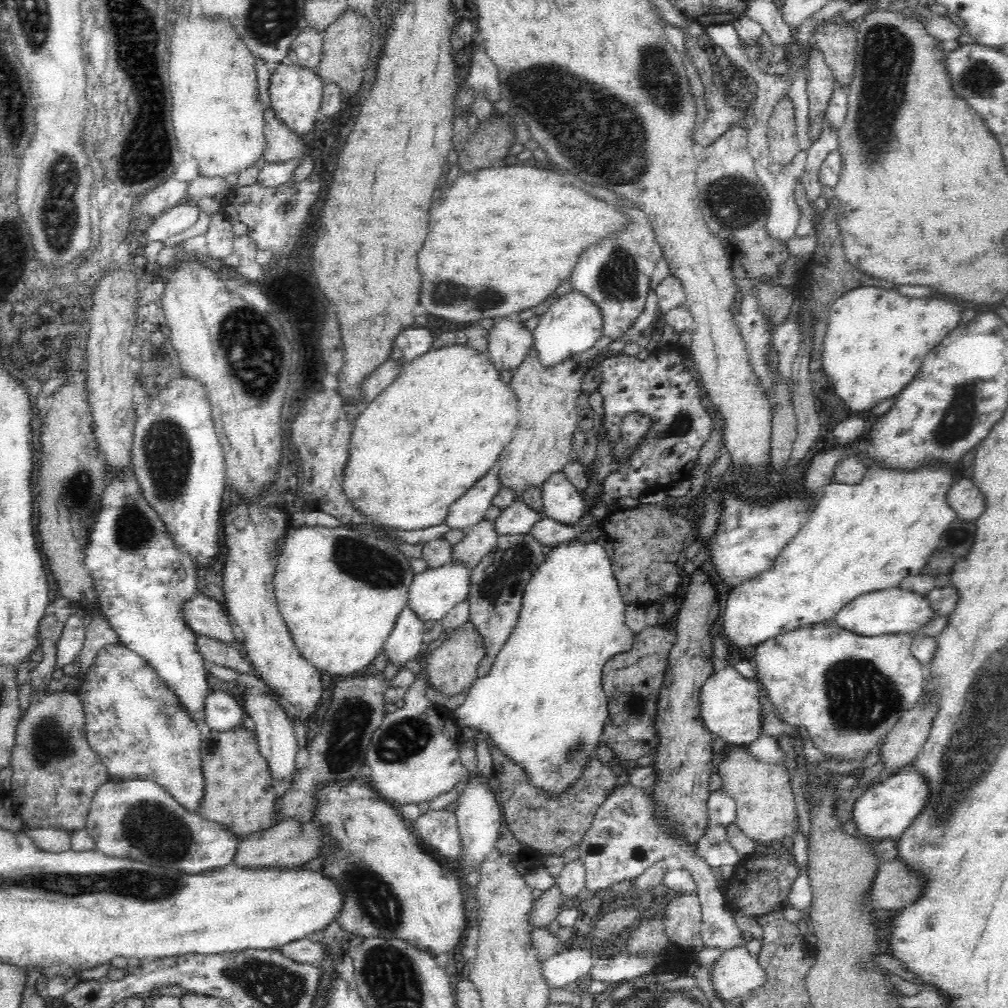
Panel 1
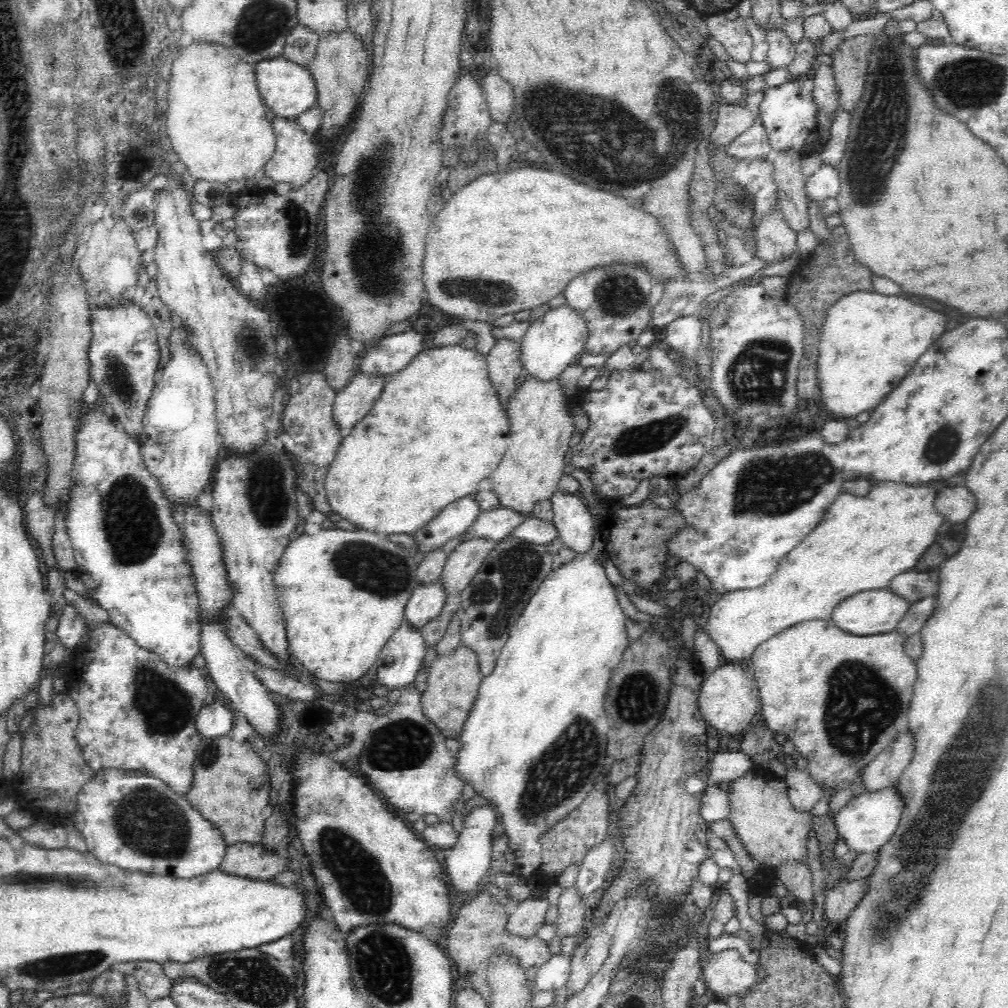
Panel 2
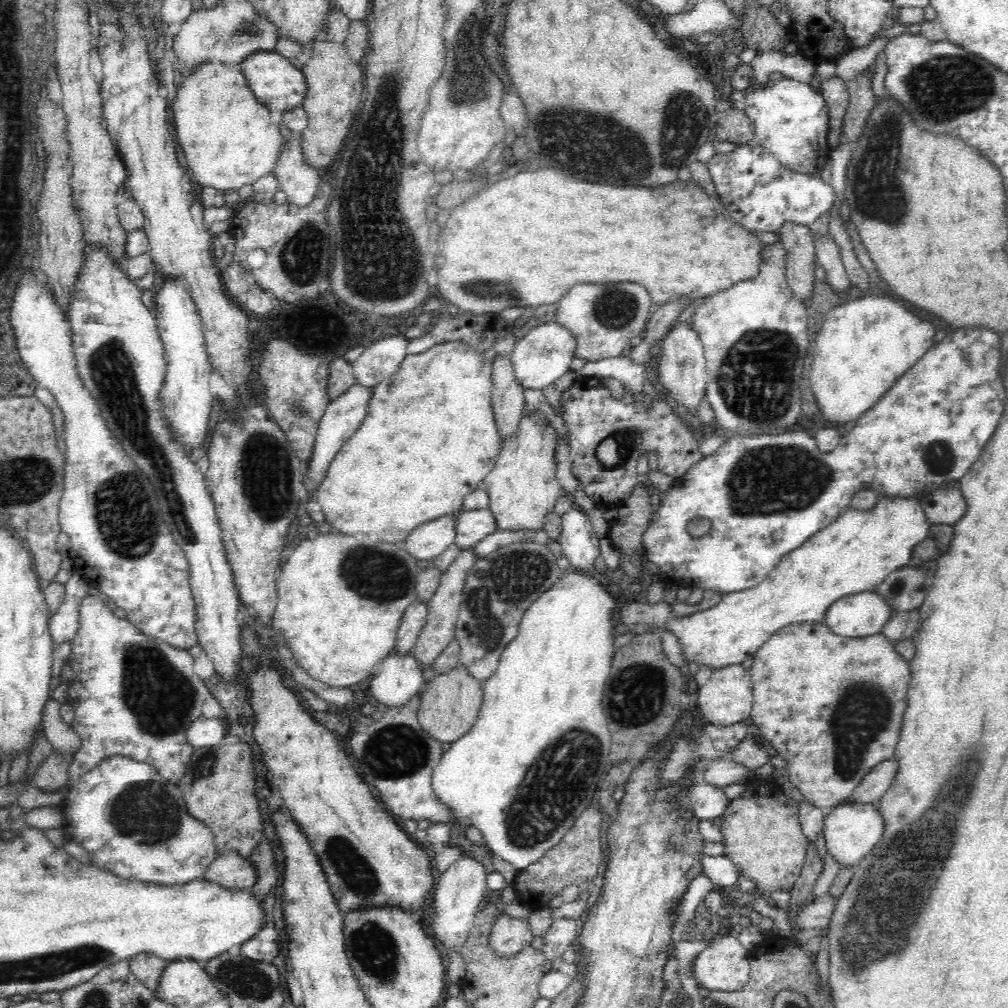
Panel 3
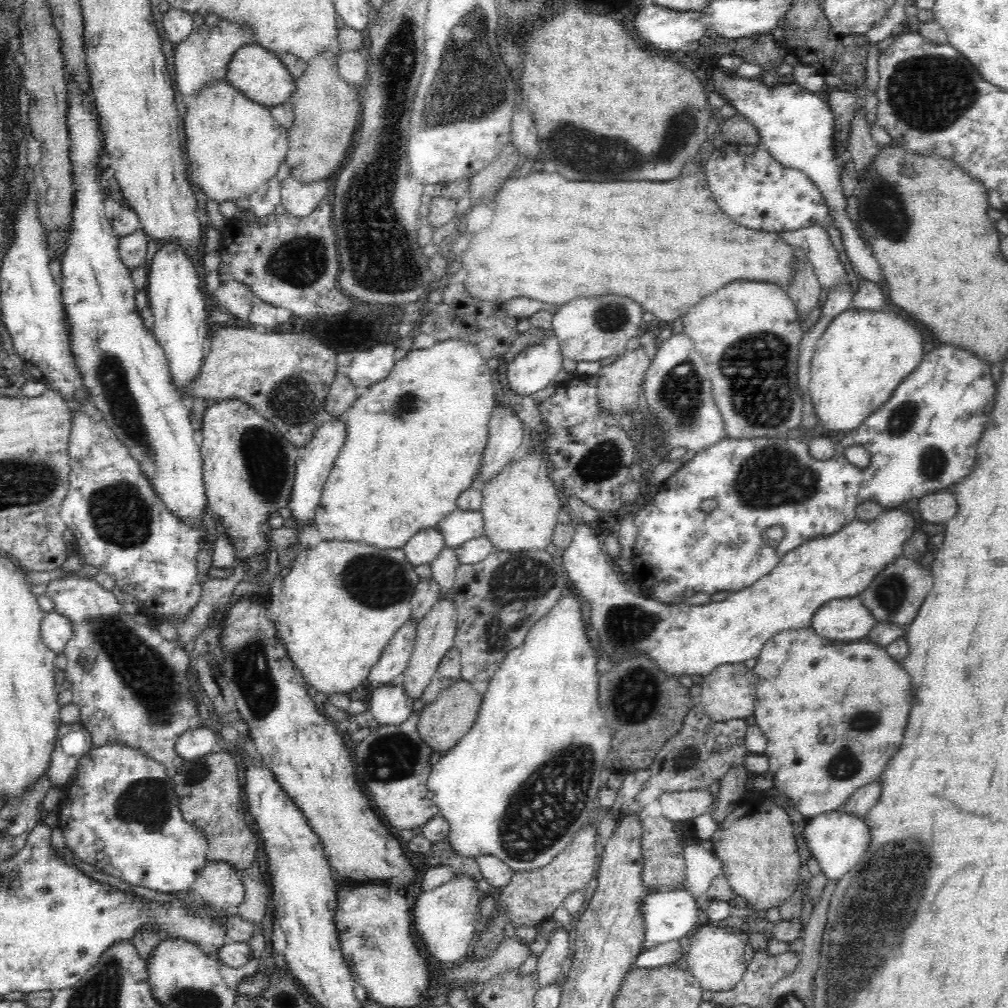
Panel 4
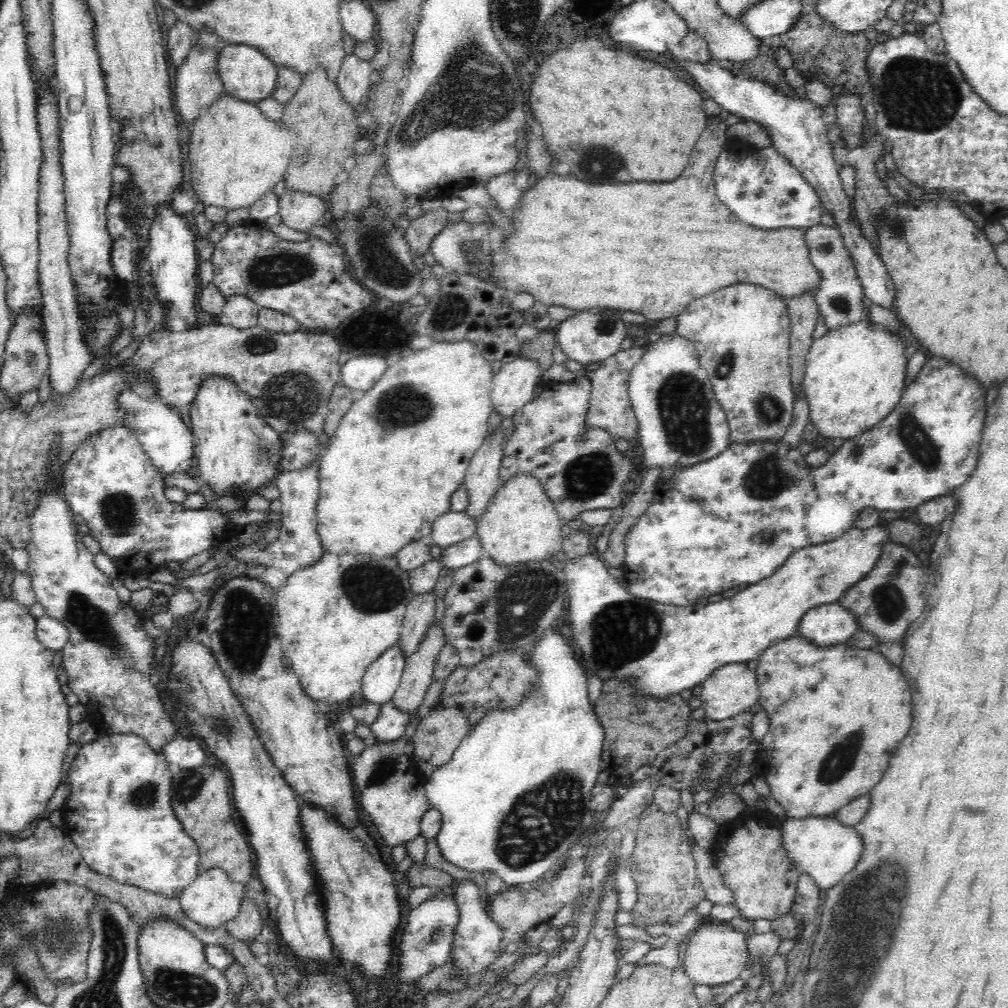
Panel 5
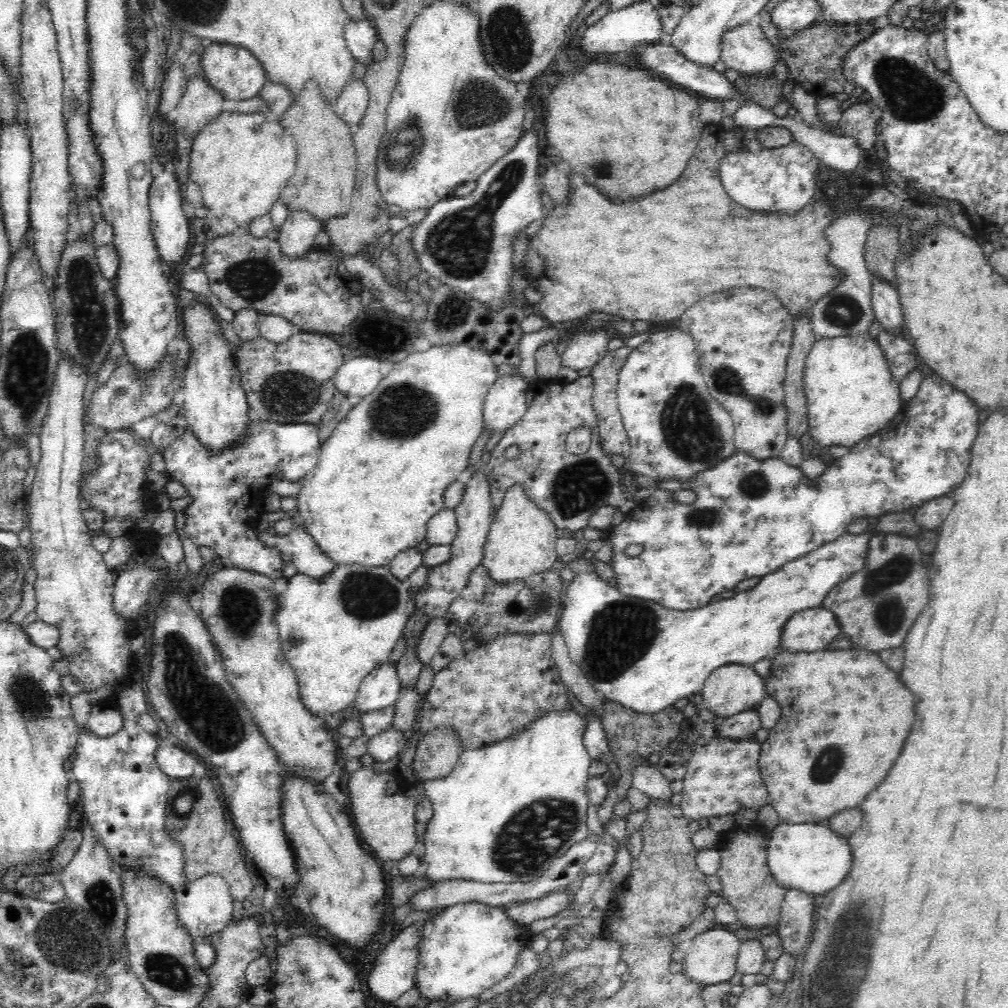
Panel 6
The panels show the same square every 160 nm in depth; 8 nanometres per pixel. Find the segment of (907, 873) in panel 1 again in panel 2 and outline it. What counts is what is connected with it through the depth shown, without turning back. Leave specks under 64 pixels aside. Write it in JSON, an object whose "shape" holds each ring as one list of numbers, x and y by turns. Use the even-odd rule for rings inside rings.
{"shape":[[868,877,840,882,839,886,826,895,824,914,828,922,840,927,848,920,848,914,863,902,871,890]]}

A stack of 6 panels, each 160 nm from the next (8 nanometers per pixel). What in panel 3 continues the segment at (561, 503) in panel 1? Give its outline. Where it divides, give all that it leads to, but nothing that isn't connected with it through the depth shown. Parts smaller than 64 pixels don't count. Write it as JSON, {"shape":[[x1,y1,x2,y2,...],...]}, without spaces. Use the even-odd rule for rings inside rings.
{"shape":[[574,504,560,515,559,522,558,541,572,569,596,575,594,562,599,556,599,538,588,517]]}

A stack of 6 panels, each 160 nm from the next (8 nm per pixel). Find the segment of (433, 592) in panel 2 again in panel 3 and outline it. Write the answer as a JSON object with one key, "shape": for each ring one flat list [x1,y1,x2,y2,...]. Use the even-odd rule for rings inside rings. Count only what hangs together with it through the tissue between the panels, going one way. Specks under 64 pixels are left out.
{"shape":[[417,598,407,606,397,631,397,641,394,647,398,647,398,651,405,653,412,650,420,632,424,629,427,616,428,603,426,601]]}

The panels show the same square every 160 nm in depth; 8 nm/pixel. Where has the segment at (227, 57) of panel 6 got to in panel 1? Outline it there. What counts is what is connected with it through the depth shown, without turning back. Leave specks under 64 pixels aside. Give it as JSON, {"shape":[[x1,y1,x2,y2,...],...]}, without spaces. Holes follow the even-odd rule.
{"shape":[[287,61,275,64,271,68,273,71,269,78,268,92,273,111,295,136,302,137,312,132,320,121,319,111,323,98,322,78,315,70,292,65]]}

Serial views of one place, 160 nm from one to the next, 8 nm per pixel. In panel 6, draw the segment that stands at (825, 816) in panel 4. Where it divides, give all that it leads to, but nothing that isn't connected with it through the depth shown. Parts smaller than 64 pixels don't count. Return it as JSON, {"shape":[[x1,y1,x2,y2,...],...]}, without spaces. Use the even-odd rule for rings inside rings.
{"shape":[[782,823,771,832,767,859,772,875,789,889,825,895,845,879,853,864,849,840,838,835,828,823]]}

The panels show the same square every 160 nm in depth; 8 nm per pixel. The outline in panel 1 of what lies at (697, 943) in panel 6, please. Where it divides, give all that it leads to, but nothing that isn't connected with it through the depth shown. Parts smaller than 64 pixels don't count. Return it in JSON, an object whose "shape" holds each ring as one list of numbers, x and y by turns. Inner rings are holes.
{"shape":[[745,946,726,950,713,965,711,982,725,1003,732,998,746,998,767,981,759,960]]}

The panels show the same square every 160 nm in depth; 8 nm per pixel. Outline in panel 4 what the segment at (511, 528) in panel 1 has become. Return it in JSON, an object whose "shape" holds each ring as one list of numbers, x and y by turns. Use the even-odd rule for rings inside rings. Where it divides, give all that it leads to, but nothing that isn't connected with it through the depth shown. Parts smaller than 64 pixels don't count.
{"shape":[[457,507,436,527,444,537,445,546,456,548,472,538,484,535,484,517,480,511,462,510]]}

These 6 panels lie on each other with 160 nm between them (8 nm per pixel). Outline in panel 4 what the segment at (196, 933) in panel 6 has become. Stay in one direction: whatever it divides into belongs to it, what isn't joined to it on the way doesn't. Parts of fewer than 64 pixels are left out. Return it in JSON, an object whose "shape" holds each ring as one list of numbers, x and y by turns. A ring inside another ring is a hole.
{"shape":[[208,861,190,890,194,891,197,900,209,904,211,908,236,910,245,898,246,888,233,864]]}

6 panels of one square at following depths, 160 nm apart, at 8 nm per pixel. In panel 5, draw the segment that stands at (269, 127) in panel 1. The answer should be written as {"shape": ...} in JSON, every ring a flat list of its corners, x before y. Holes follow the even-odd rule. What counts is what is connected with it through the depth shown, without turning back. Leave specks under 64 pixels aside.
{"shape":[[286,188,279,196,279,214,282,222,291,229,306,232,323,223,324,199,320,195]]}

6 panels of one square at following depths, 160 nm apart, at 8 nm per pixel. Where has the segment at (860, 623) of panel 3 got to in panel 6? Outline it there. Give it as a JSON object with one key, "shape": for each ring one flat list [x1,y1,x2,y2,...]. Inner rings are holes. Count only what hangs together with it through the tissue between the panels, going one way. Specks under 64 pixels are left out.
{"shape":[[826,607,801,610,790,618,782,630,780,647,790,651,822,650,840,633,841,623]]}

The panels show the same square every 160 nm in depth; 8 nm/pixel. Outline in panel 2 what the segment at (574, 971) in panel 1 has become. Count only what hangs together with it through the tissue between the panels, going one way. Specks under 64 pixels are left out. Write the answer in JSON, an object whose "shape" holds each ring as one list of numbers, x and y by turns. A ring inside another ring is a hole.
{"shape":[[553,954,548,962,544,962,534,981,534,988,537,991,547,991,562,988,572,975,571,957,560,954]]}

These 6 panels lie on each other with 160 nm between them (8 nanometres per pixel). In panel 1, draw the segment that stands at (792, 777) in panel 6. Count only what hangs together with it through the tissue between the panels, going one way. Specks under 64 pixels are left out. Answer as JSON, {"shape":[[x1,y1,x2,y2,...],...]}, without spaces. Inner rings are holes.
{"shape":[[948,615,938,616,933,622,930,622,926,627,920,628,918,632,912,632,912,634,881,634,874,637,862,636,854,634,849,630,842,630,836,623,829,624,824,621,810,627,802,627,794,629,786,634,781,634,772,638,769,638,764,642,756,645,756,653,752,660,754,668,757,669,757,677,760,684,764,685,766,691,768,691,768,697,770,701,774,703,776,711,780,713,780,717,786,721,786,723,797,728,804,726,808,732,808,736,813,742,814,746,824,754,828,755,828,758,838,758,841,762,856,761,862,762,866,756,866,753,878,742,880,737,886,736,887,732,891,729,893,724,898,722,898,719,909,709,913,704,919,701,919,698,923,694,923,687,925,686,925,680,927,676,926,668,923,667,919,661,916,661,911,654,911,638,916,633,922,633,931,637,940,636,940,632,944,632,946,627,950,625]]}

